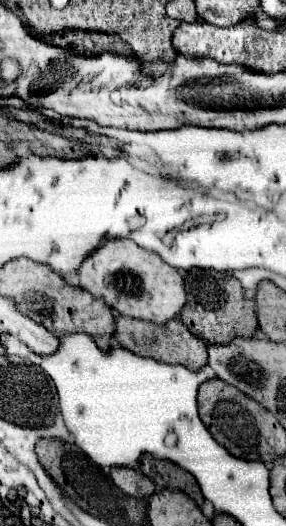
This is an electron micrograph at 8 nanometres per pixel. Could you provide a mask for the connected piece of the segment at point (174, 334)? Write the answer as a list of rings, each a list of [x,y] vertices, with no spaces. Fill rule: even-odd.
[[[115,316],[115,342],[119,342],[123,348],[139,354],[139,356],[149,356],[167,364],[183,364],[189,370],[199,370],[201,366],[207,364],[207,344],[193,336],[181,320],[169,320],[165,324],[153,324],[147,320],[137,320],[129,316]]]

